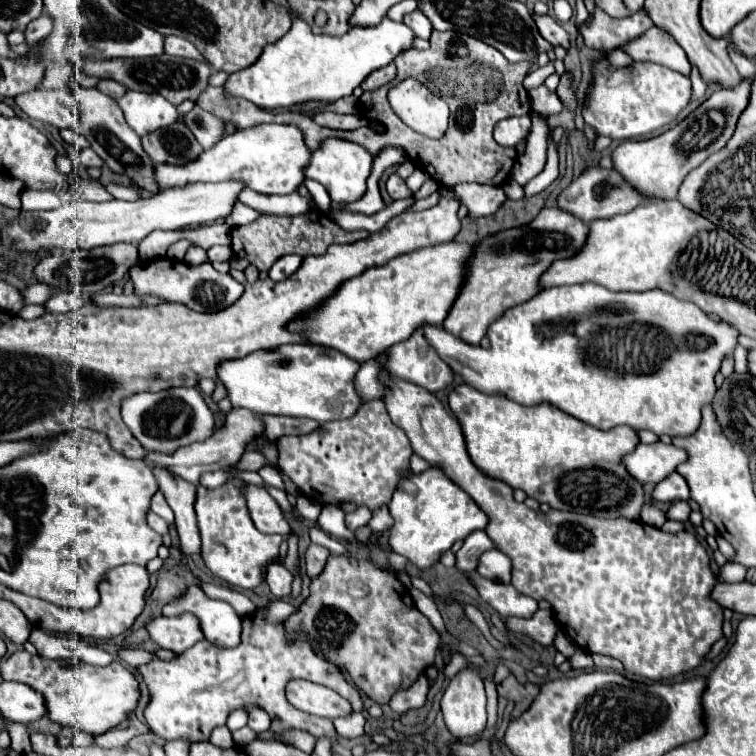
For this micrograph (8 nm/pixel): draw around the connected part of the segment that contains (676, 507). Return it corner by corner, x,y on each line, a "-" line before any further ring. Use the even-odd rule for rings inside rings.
678,501
670,505
666,511
668,520
678,520
678,521
687,521
689,520
689,515
691,508
687,501

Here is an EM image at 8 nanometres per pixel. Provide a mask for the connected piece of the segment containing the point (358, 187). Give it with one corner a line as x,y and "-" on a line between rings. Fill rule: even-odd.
327,137
321,141
319,149
311,153
311,159
309,159
303,173
307,179
319,181
329,191
331,201
351,203
351,201
363,197
365,181
371,173
371,163
373,163
371,153
367,149
363,149
361,145
357,145
353,141
337,139
337,137

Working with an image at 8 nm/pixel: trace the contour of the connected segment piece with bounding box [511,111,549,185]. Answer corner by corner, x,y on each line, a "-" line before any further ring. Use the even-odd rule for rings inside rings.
535,111
531,113
531,131
527,135
527,149
519,155
513,169
511,177
519,183
525,185
531,177
539,175
543,171
543,163
547,163
547,139
549,139
549,123
547,119
539,117

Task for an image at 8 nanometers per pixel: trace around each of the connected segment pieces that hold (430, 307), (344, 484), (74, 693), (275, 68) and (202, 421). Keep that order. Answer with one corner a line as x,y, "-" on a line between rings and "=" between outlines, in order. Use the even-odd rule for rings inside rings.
443,243
391,259
387,265
371,267
359,277
347,279
337,291
323,299
315,311
307,311
287,323
289,333
303,335
311,345
333,347
357,363
365,363
387,347
409,339
421,323
441,325
463,283
463,263
471,243
=
383,401
367,403
367,407
361,407
353,417
343,421
327,421
307,435
281,437
279,447
279,469
299,487
305,497
315,499
321,505
341,507
345,503
353,503
355,507
369,507
371,511
377,511
391,501
399,481
409,477
409,457
413,455
405,431
389,419
=
17,651
1,663
1,675
5,681
19,681
37,689
45,697
51,721
83,729
91,735
101,735
123,721
129,721
129,715
135,713
141,699
135,675
119,661
113,661
107,667
95,667
81,661
51,661
39,655
29,655
27,651
=
383,17
375,27
351,27
341,37
315,35
303,19
295,19
289,33
267,45
251,67
231,73
223,91
229,99
239,97
269,111
295,107
307,101
331,103
351,95
371,71
385,67
395,59
395,55
399,55
399,51
409,49
413,37
411,29
387,17
=
173,387
159,393
137,393
125,397
121,401
121,417
135,439
143,447
155,451
175,451
175,447
203,441
211,437
215,425
213,413
195,387

